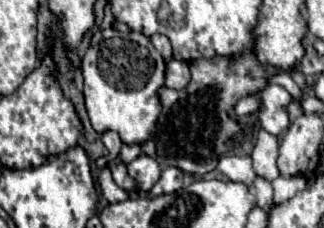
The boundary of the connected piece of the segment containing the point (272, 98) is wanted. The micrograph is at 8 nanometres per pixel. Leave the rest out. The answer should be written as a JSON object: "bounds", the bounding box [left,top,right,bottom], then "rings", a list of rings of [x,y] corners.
{"bounds":[258,84,292,136],"rings":[[[270,84],[258,96],[262,98],[262,110],[258,112],[262,128],[270,134],[282,136],[290,126],[290,118],[286,112],[286,106],[290,104],[290,100],[286,98],[292,98],[292,96],[278,84]]]}

